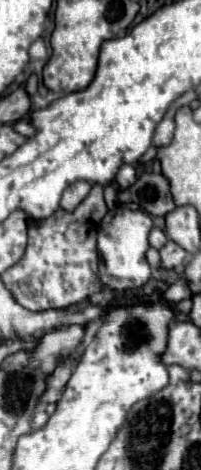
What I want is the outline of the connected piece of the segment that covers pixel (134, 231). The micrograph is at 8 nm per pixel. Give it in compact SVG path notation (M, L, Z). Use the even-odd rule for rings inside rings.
M115 207L105 215L105 219L101 221L99 239L97 239L97 247L99 247L99 255L101 255L99 279L101 279L103 287L123 293L123 291L137 291L149 281L151 267L145 261L145 251L149 249L147 235L149 235L151 227L153 227L151 217L147 213L143 213L141 209L131 211L127 207Z

